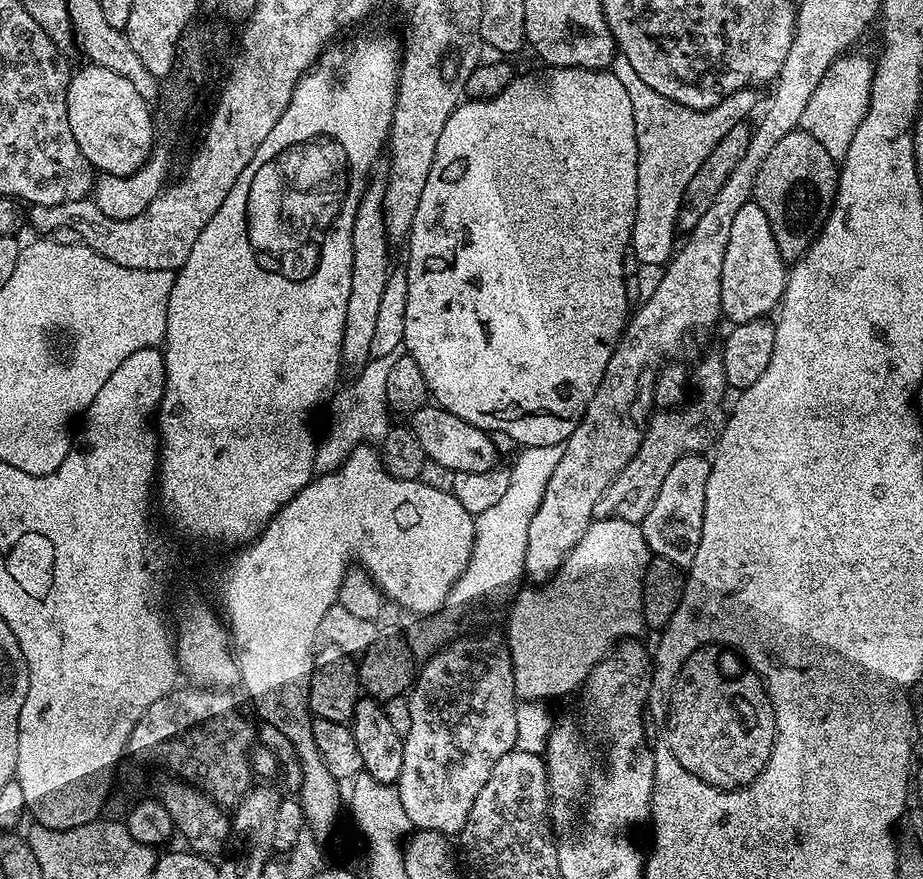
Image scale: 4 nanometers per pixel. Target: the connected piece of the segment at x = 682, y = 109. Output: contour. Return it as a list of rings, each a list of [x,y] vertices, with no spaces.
[[[614,56],[610,71],[625,87],[630,106],[634,109],[635,141],[638,145],[637,201],[629,249],[640,263],[658,266],[674,254],[674,234],[678,230],[676,220],[690,180],[708,160],[717,142],[746,118],[746,112],[756,102],[755,91],[747,88],[705,112],[694,111],[650,89],[625,56]]]

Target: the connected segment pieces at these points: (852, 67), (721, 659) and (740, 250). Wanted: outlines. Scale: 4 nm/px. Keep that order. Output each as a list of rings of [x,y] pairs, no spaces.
[[[845,54],[839,56],[822,74],[822,82],[818,82],[818,90],[810,94],[810,102],[806,102],[806,110],[802,110],[800,128],[809,132],[834,161],[843,161],[846,150],[850,150],[850,141],[858,130],[864,115],[868,113],[868,103],[872,93],[872,73],[874,64],[864,56]]]
[[[706,644],[690,654],[670,695],[667,748],[670,755],[678,758],[678,762],[682,762],[694,778],[702,778],[702,782],[715,788],[731,790],[753,784],[768,765],[776,741],[776,719],[768,692],[764,689],[764,681],[748,661],[723,644]]]
[[[754,202],[742,206],[730,226],[730,242],[726,246],[726,258],[722,258],[722,282],[718,285],[719,311],[727,319],[729,316],[733,325],[767,317],[768,311],[771,308],[773,311],[784,299],[784,285],[787,283],[786,262],[772,237],[766,210]]]

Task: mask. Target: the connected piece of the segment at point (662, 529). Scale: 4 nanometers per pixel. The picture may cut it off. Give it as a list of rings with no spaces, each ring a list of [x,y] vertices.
[[[700,454],[683,456],[670,466],[670,474],[662,478],[658,498],[654,506],[639,523],[652,556],[661,556],[674,562],[681,570],[691,568],[694,554],[698,554],[698,542],[702,542],[702,518],[704,517],[704,487],[712,469],[711,463]]]

